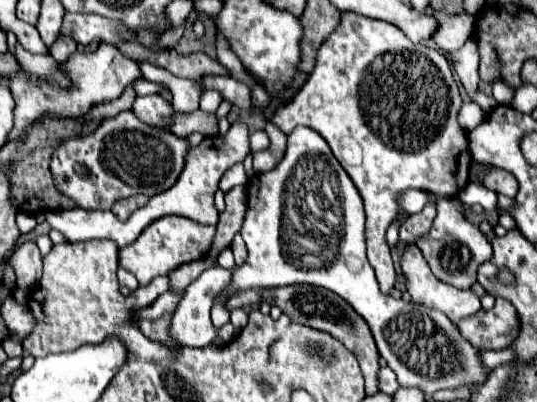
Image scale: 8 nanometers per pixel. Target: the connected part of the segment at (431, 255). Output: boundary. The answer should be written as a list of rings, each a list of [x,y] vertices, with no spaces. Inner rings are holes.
[[[440,195],[436,199],[438,199],[436,201],[438,215],[434,219],[434,225],[426,235],[416,239],[416,247],[422,251],[432,273],[442,283],[448,283],[456,289],[470,289],[476,283],[478,267],[492,257],[492,245],[486,239],[486,235],[466,219],[466,215],[460,209],[460,199],[456,195],[454,199],[446,195]],[[430,241],[432,241],[432,247],[430,247]]]

